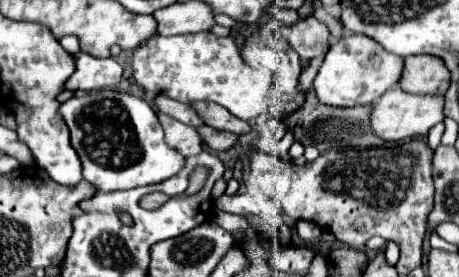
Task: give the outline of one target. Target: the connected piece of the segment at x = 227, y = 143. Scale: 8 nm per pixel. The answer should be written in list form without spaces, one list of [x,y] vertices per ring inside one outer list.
[[[200,125],[196,131],[200,133],[202,141],[204,141],[210,149],[214,149],[214,151],[226,151],[226,149],[230,149],[230,147],[236,143],[236,139],[238,139],[238,135],[234,135],[234,133],[218,131],[218,129],[208,127],[208,125]]]

